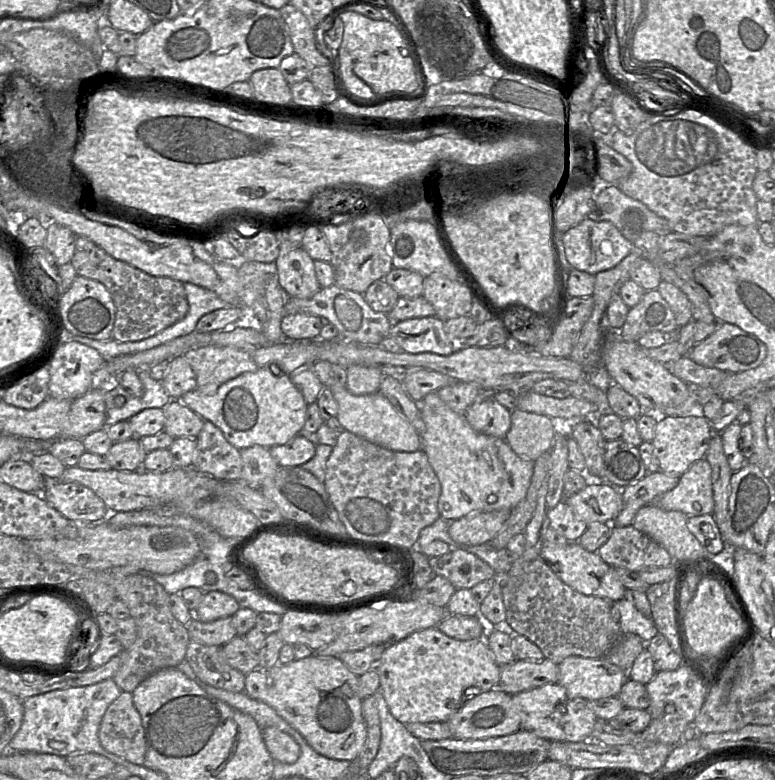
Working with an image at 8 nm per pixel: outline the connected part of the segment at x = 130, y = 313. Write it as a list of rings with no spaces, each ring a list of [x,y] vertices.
[[[84,236],[76,237],[75,253],[70,263],[78,276],[99,281],[110,292],[116,307],[112,339],[118,342],[141,341],[154,336],[182,320],[188,313],[189,303],[184,289],[184,283],[168,277],[151,276],[125,262],[113,258]]]

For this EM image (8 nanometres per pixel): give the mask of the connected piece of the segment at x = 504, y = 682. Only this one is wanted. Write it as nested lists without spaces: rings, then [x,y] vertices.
[[[549,659],[515,660],[500,667],[499,689],[514,695],[546,684],[558,683],[558,665]]]

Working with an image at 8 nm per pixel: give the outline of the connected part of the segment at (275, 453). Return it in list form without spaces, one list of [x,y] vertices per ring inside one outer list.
[[[298,434],[288,443],[269,450],[279,467],[298,467],[314,457],[316,445]]]

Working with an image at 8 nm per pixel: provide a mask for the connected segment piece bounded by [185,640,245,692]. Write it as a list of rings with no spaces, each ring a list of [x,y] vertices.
[[[190,640],[185,659],[204,683],[230,692],[244,692],[245,675],[226,662],[222,646],[208,646]]]

